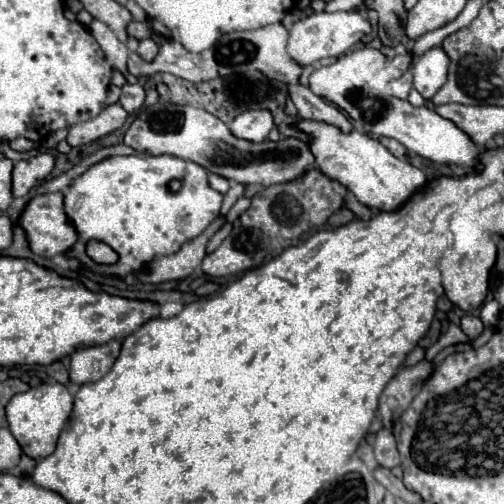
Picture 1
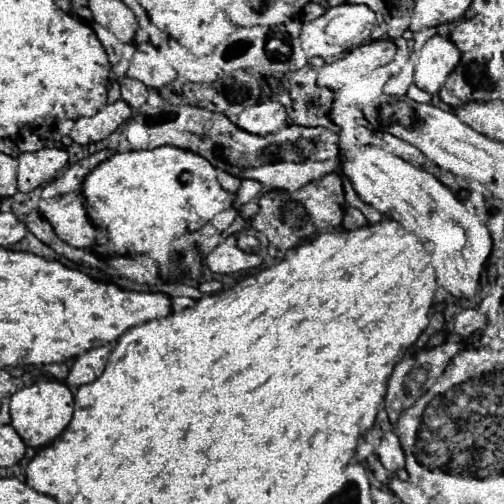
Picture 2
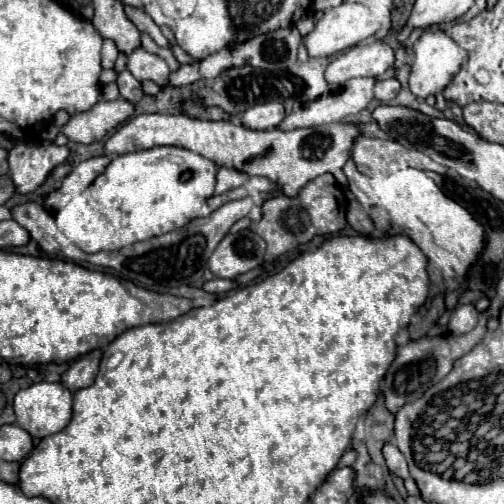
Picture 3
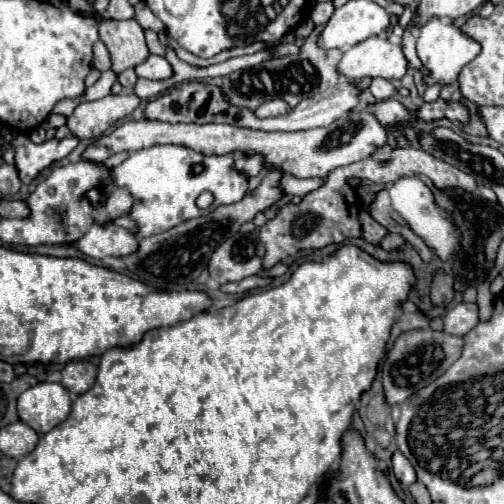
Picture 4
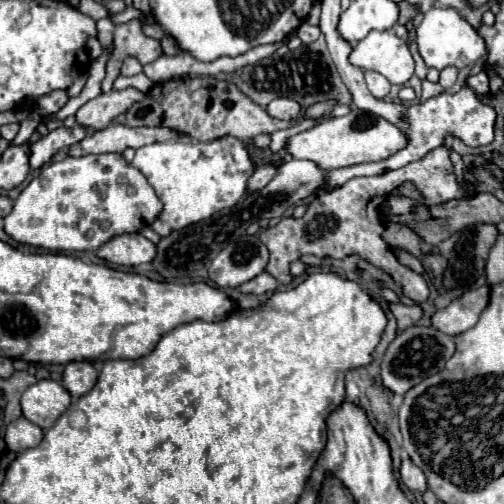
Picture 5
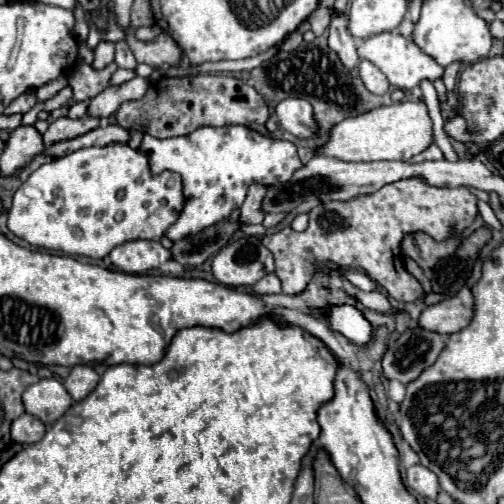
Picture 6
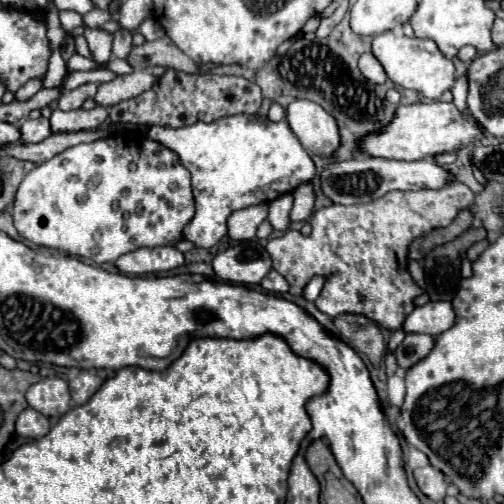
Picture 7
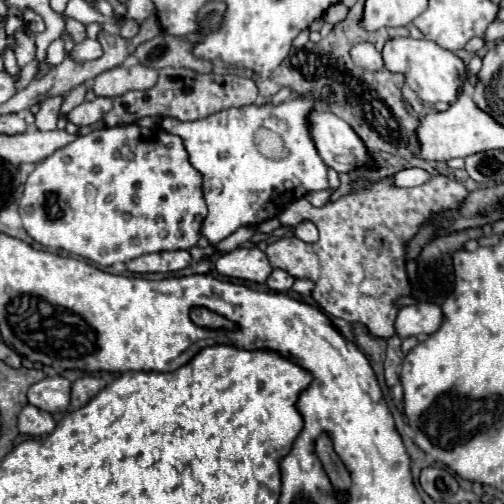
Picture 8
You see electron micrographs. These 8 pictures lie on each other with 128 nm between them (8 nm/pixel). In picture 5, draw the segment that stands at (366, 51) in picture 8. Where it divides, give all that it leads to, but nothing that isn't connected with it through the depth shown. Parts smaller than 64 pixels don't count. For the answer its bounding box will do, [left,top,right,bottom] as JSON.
[364,72,390,98]

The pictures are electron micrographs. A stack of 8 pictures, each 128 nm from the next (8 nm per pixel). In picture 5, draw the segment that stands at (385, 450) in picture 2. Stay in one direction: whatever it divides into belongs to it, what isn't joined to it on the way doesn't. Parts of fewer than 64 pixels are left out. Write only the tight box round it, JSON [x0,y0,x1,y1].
[400,456,428,492]

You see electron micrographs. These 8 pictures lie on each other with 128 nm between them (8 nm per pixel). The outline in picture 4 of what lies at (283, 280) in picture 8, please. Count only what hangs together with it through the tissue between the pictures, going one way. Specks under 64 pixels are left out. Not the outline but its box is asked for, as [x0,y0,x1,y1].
[220,276,270,294]

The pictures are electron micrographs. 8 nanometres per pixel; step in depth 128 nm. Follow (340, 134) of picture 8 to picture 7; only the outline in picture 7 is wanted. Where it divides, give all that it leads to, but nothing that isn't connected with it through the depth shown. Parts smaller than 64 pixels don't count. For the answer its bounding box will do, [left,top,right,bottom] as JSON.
[286,102,340,156]

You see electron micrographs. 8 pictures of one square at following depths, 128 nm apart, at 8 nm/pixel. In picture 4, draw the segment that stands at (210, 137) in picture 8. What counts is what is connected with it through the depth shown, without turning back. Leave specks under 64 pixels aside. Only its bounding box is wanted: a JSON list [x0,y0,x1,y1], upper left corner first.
[104,144,248,238]

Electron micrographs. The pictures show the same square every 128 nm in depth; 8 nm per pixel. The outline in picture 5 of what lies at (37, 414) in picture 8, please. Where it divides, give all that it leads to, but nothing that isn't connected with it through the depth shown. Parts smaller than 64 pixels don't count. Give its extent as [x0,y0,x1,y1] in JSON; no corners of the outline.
[4,416,44,452]

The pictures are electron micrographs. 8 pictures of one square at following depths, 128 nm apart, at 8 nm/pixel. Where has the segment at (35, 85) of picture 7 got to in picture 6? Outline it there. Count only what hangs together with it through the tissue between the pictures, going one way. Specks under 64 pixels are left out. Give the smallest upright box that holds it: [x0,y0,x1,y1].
[4,92,36,116]

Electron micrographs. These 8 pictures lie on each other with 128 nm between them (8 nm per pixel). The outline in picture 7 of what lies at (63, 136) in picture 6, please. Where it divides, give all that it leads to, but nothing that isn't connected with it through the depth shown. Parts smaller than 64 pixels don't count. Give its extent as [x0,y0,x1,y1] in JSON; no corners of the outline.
[50,106,108,132]

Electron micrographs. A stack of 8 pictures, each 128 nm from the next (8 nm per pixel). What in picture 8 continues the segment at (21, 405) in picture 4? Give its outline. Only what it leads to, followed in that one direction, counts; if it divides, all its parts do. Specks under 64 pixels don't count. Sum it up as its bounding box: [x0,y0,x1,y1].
[28,376,70,412]

